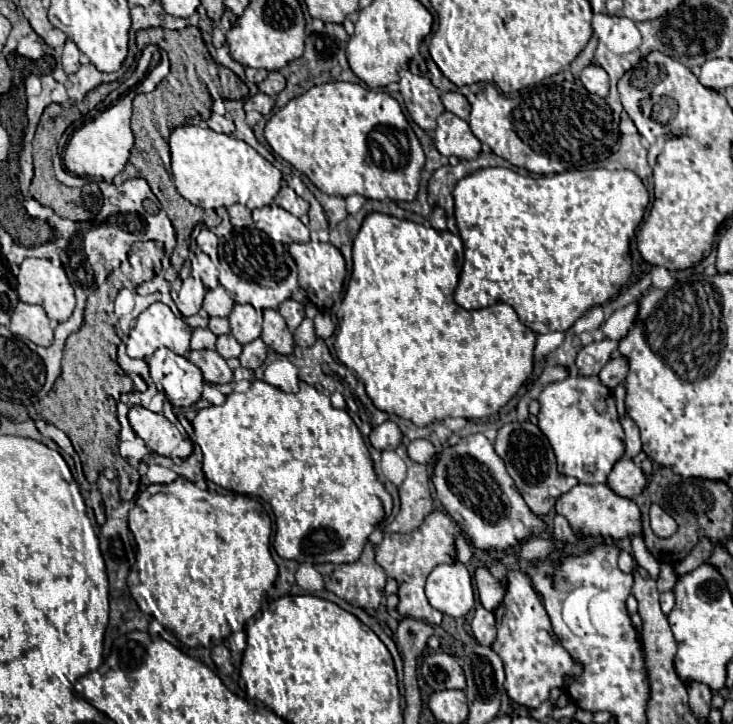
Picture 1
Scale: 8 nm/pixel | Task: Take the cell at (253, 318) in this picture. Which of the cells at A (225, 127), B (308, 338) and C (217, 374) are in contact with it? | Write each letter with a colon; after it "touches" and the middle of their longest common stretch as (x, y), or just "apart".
A: apart
B: apart
C: apart

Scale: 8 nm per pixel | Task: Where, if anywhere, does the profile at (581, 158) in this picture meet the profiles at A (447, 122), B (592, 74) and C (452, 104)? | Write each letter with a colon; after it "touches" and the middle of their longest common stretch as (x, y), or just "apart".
A: touches (472, 133)
B: touches (588, 90)
C: touches (470, 110)

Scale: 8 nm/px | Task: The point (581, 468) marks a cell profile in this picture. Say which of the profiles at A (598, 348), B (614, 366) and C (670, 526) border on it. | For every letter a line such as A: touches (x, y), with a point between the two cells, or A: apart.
A: touches (585, 374)
B: touches (604, 384)
C: apart

